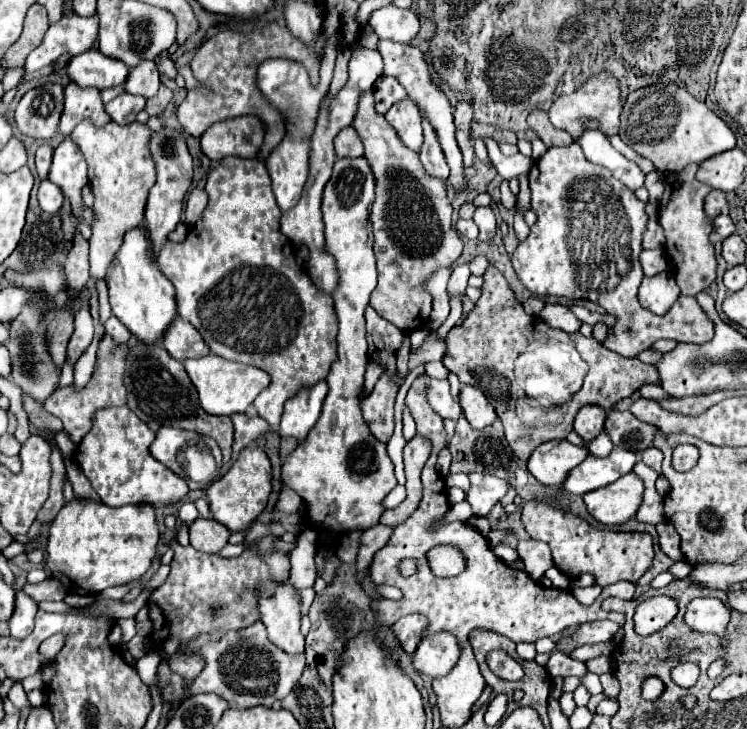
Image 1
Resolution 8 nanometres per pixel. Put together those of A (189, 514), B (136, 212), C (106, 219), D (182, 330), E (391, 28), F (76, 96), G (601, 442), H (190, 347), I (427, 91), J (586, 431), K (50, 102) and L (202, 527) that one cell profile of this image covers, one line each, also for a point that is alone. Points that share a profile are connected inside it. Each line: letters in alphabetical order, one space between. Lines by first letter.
A
B C
D H
E
F
G
I
J
K
L

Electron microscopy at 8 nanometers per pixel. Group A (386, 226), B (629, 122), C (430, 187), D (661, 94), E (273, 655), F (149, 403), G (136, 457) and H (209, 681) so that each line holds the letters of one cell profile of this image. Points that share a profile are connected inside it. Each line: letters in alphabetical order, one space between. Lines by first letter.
A C
B D
E H
F
G

